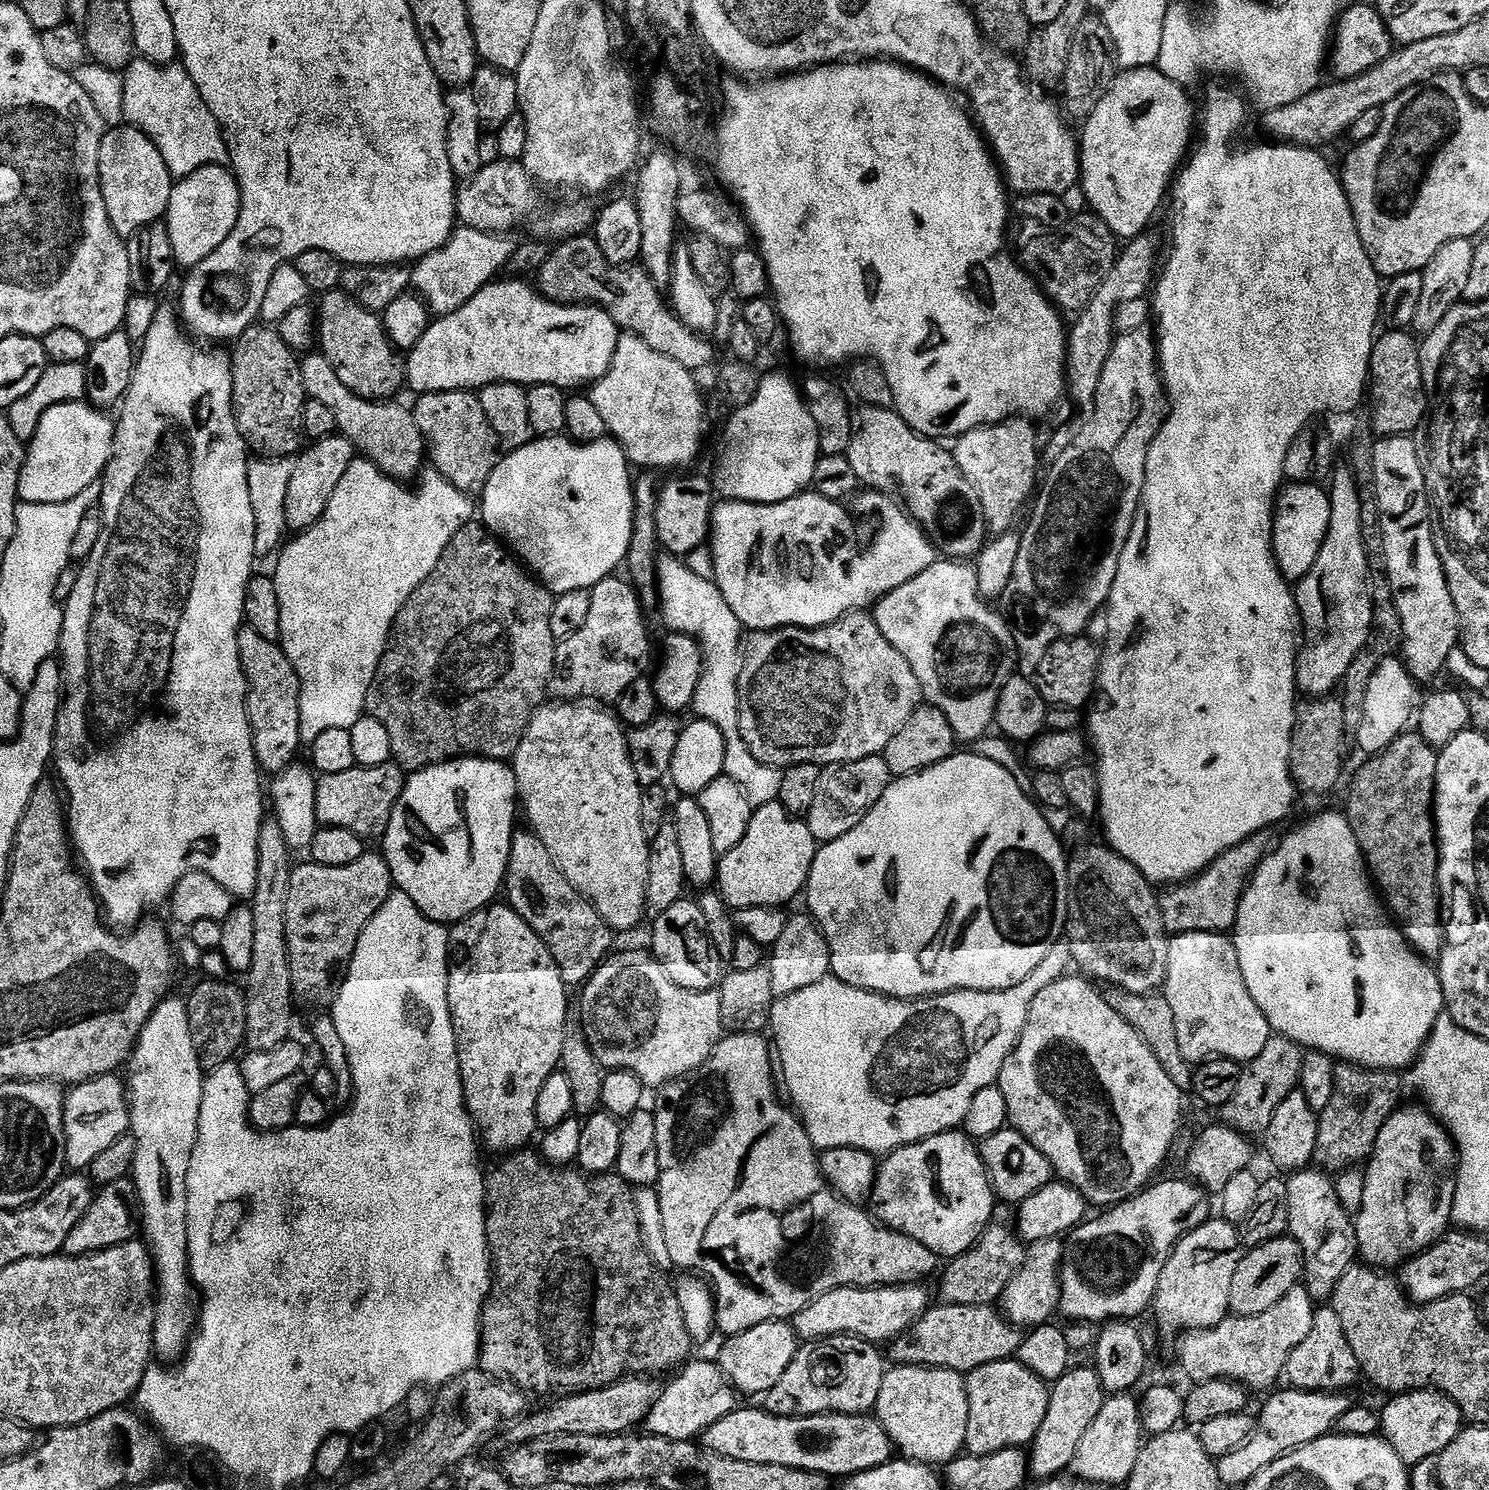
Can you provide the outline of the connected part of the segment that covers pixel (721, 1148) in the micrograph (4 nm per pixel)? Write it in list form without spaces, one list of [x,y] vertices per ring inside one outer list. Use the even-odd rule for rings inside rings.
[[[755,1032],[728,1034],[720,1041],[716,1053],[712,1055],[712,1058],[726,1058],[720,1068],[722,1068],[722,1072],[726,1072],[726,1080],[730,1084],[732,1098],[734,1098],[734,1116],[730,1118],[730,1122],[726,1118],[722,1122],[722,1118],[720,1118],[718,1124],[726,1124],[726,1128],[718,1134],[718,1138],[714,1140],[712,1146],[708,1146],[702,1152],[690,1152],[690,1148],[688,1148],[686,1154],[672,1158],[670,1146],[672,1146],[672,1116],[674,1114],[664,1114],[659,1107],[654,1112],[657,1126],[657,1146],[660,1151],[658,1218],[662,1222],[664,1231],[662,1243],[664,1243],[665,1250],[668,1251],[669,1258],[672,1259],[673,1266],[681,1268],[684,1271],[681,1273],[684,1274],[695,1274],[702,1268],[708,1270],[708,1266],[714,1266],[714,1262],[716,1262],[714,1256],[720,1256],[720,1260],[722,1258],[728,1260],[728,1272],[704,1272],[699,1277],[710,1285],[710,1291],[716,1301],[716,1328],[724,1331],[725,1337],[737,1336],[739,1332],[745,1332],[759,1324],[770,1324],[773,1320],[791,1321],[803,1308],[810,1306],[810,1302],[822,1298],[822,1294],[835,1288],[912,1286],[917,1282],[924,1282],[924,1279],[935,1270],[936,1264],[938,1264],[937,1256],[926,1246],[922,1246],[922,1242],[918,1242],[913,1236],[903,1236],[901,1232],[894,1232],[891,1228],[881,1226],[863,1207],[848,1203],[828,1185],[820,1169],[818,1150],[812,1144],[812,1139],[808,1137],[808,1131],[804,1128],[799,1115],[783,1099],[774,1100],[774,1098],[782,1098],[782,1096],[778,1091],[777,1077],[776,1080],[772,1077],[774,1052],[769,1041],[767,1039],[764,1041],[764,1038],[763,1035]]]

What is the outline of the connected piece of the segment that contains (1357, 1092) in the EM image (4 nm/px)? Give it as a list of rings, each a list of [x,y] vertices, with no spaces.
[[[1351,1062],[1341,1063],[1334,1076],[1334,1098],[1330,1098],[1330,1106],[1319,1113],[1313,1161],[1328,1174],[1344,1172],[1351,1164],[1363,1165],[1376,1149],[1382,1126],[1386,1126],[1388,1119],[1401,1107],[1400,1096],[1402,1080],[1397,1073],[1357,1068]]]

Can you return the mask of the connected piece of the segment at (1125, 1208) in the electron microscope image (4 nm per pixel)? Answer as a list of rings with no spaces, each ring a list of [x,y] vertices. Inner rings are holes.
[[[1191,1179],[1184,1180],[1164,1180],[1153,1183],[1144,1189],[1139,1196],[1133,1196],[1131,1200],[1125,1200],[1123,1204],[1117,1204],[1111,1210],[1104,1210],[1097,1220],[1092,1218],[1085,1219],[1084,1223],[1078,1228],[1073,1228],[1066,1240],[1064,1249],[1064,1261],[1060,1264],[1060,1306],[1059,1311],[1065,1312],[1072,1320],[1081,1320],[1084,1324],[1096,1324],[1095,1326],[1103,1326],[1109,1322],[1132,1322],[1140,1316],[1144,1311],[1153,1307],[1156,1291],[1158,1290],[1158,1278],[1162,1278],[1162,1270],[1166,1266],[1166,1262],[1170,1258],[1173,1248],[1178,1241],[1185,1236],[1187,1232],[1192,1232],[1198,1226],[1202,1226],[1210,1218],[1208,1212],[1209,1193],[1201,1188],[1199,1184]]]

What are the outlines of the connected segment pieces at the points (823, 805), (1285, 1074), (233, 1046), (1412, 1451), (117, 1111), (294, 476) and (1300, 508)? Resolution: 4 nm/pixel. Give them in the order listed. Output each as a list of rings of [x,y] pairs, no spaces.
[[[883,755],[860,759],[858,762],[827,765],[819,780],[817,797],[805,819],[818,844],[836,841],[848,833],[873,808],[889,787],[892,775]]]
[[[1273,1035],[1266,1042],[1266,1050],[1262,1050],[1258,1058],[1247,1061],[1242,1078],[1238,1078],[1238,1090],[1234,1093],[1234,1098],[1230,1098],[1230,1102],[1219,1109],[1218,1116],[1224,1119],[1221,1121],[1236,1132],[1241,1132],[1243,1136],[1263,1137],[1278,1106],[1282,1105],[1289,1094],[1299,1089],[1304,1054],[1305,1049],[1290,1038]]]
[[[209,978],[202,979],[200,985],[192,992],[192,997],[187,997],[188,1017],[190,1018],[190,1034],[194,1042],[194,1050],[200,1059],[200,1067],[205,1070],[211,1070],[222,1066],[223,1064],[231,1064],[237,1059],[236,1051],[246,1044],[246,995],[240,992],[234,985],[230,984],[227,979],[214,980]]]
[[[1425,1390],[1422,1392],[1402,1392],[1391,1397],[1384,1409],[1379,1409],[1380,1432],[1382,1438],[1402,1458],[1402,1462],[1415,1466],[1446,1450],[1454,1438],[1458,1438],[1466,1421],[1460,1407],[1444,1392]]]
[[[119,1075],[99,1076],[93,1080],[87,1080],[85,1084],[75,1085],[64,1098],[64,1133],[66,1134],[66,1158],[67,1167],[72,1170],[91,1169],[94,1158],[103,1154],[118,1138],[129,1135],[132,1126],[132,1110],[130,1097],[125,1081],[119,1080]]]
[[[339,434],[309,443],[295,457],[290,474],[290,490],[286,492],[286,528],[289,533],[303,532],[319,522],[322,514],[326,514],[326,506],[330,506],[330,498],[334,498],[334,490],[338,490],[338,482],[342,482],[342,474],[346,474],[353,459],[352,444]]]
[[[1316,482],[1292,484],[1281,491],[1272,521],[1272,550],[1276,554],[1280,573],[1289,581],[1303,580],[1310,566],[1314,566],[1329,526],[1330,498],[1328,492],[1320,489]]]

